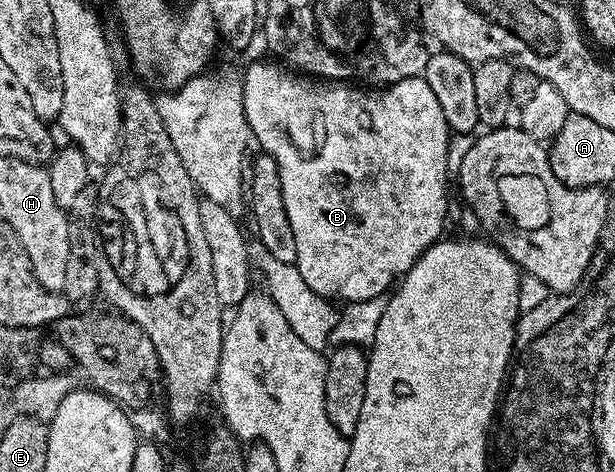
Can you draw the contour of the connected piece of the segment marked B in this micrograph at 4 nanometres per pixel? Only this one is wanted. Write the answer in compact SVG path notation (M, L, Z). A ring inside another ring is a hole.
M267 59L258 60L243 69L245 112L255 143L260 143L264 147L261 149L272 156L274 162L278 162L282 182L282 202L286 206L286 218L294 234L294 246L298 246L295 266L302 274L303 281L310 286L311 290L314 290L315 294L325 296L332 302L369 300L385 295L411 270L416 259L441 239L443 232L440 231L443 230L444 219L448 216L450 173L447 168L447 152L450 129L442 114L442 106L438 106L438 98L434 98L434 90L430 90L430 86L423 78L412 76L397 84L373 87L371 89L373 92L367 92L364 88L351 88L348 85L351 83L348 82L329 82L323 78L309 78L279 63L276 63L277 65L268 63Z

